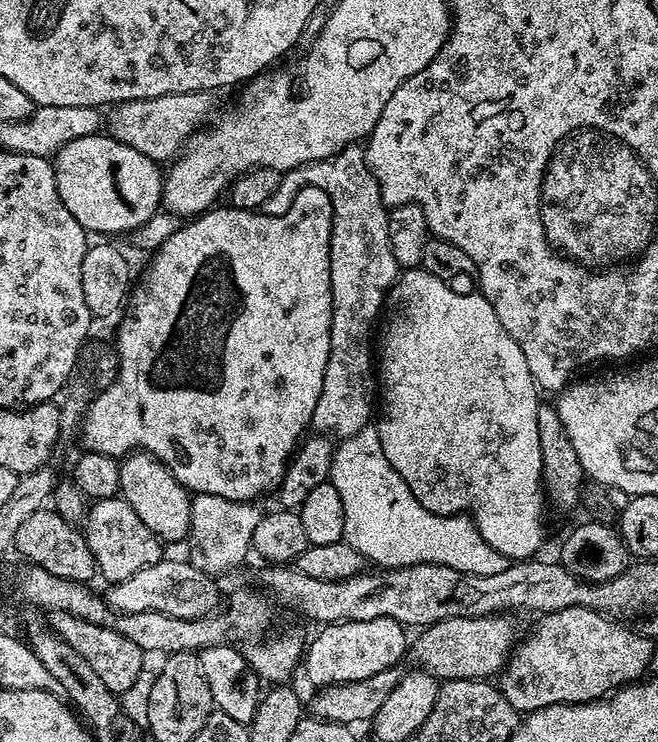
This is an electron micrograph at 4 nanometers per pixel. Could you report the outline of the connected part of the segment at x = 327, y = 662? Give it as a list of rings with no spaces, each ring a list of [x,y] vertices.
[[[392,617],[325,624],[319,630],[321,632],[310,640],[302,657],[302,672],[304,668],[316,690],[328,688],[331,684],[358,682],[362,678],[370,678],[370,674],[397,667],[410,648],[410,636],[406,634],[405,625]]]

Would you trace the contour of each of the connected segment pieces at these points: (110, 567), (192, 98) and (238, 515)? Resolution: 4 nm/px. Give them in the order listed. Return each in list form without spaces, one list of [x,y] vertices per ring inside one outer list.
[[[122,498],[95,501],[88,509],[82,531],[88,539],[90,554],[94,554],[99,575],[105,576],[108,582],[130,578],[138,574],[138,570],[146,570],[146,566],[157,564],[162,558],[161,540],[142,523],[142,518],[138,518],[138,514],[134,514],[134,510],[130,510]]]
[[[187,92],[186,94],[162,94],[158,98],[142,98],[141,100],[122,100],[119,101],[119,103],[117,103],[115,107],[111,109],[111,111],[109,111],[109,112],[113,111],[112,113],[109,114],[109,116],[107,113],[106,132],[107,135],[114,137],[114,139],[116,139],[118,142],[122,142],[126,146],[130,146],[134,150],[138,150],[142,154],[146,154],[154,161],[168,162],[171,161],[173,157],[175,157],[177,153],[179,153],[181,149],[185,147],[185,145],[187,145],[189,136],[195,134],[197,130],[201,127],[200,119],[202,119],[203,116],[208,116],[211,114],[212,107],[214,107],[216,104],[215,100],[216,98],[217,97],[210,92]]]
[[[196,494],[192,496],[192,513],[187,547],[192,547],[190,563],[198,570],[209,574],[228,572],[236,568],[253,547],[254,528],[262,519],[262,512],[255,503],[247,500],[227,500],[214,494]]]

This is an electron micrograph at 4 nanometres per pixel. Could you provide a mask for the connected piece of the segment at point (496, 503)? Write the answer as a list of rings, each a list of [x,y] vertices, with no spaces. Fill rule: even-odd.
[[[423,266],[418,268],[410,268],[401,271],[397,281],[388,290],[386,297],[386,319],[382,324],[382,332],[384,328],[384,345],[379,345],[378,348],[378,388],[382,393],[382,403],[378,408],[378,420],[376,429],[378,430],[378,438],[382,442],[382,454],[386,454],[386,462],[390,462],[390,466],[394,470],[398,470],[398,474],[406,482],[406,486],[410,486],[410,490],[414,494],[414,498],[418,498],[418,502],[422,502],[422,506],[426,506],[426,510],[432,511],[435,515],[446,516],[458,516],[461,514],[467,514],[471,517],[473,523],[476,524],[476,528],[481,532],[485,542],[487,542],[494,550],[500,555],[508,557],[509,561],[515,562],[517,560],[527,560],[535,557],[536,552],[540,548],[540,543],[544,540],[544,524],[540,519],[544,516],[544,506],[546,507],[546,489],[542,483],[543,474],[543,456],[539,452],[539,438],[538,438],[538,408],[542,403],[541,397],[536,397],[538,393],[538,385],[536,379],[530,374],[530,366],[526,366],[526,358],[522,354],[522,350],[518,350],[518,342],[514,342],[514,338],[510,338],[510,334],[506,334],[506,330],[502,327],[502,322],[498,322],[498,314],[494,314],[494,306],[490,306],[483,294],[477,294],[472,292],[455,292],[451,283],[439,280],[434,274],[430,274]]]

